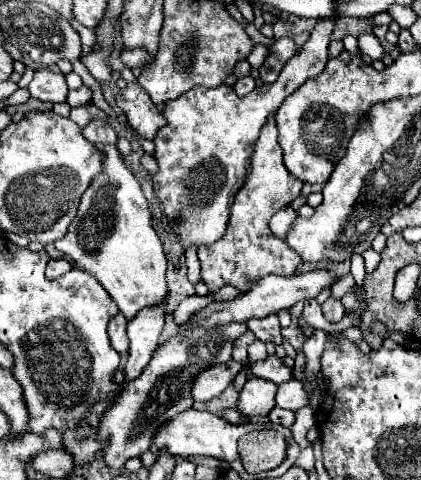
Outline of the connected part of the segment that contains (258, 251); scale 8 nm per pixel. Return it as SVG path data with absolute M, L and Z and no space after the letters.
M271 118L265 124L259 140L255 142L255 152L251 156L251 174L243 188L235 194L231 218L227 224L227 232L215 244L199 248L199 262L201 262L201 278L205 280L209 292L217 292L219 288L231 284L239 290L249 290L251 284L257 284L267 274L291 276L299 270L301 258L295 254L293 248L287 246L285 240L279 240L269 230L271 216L293 202L299 196L301 180L295 180L283 164L283 152L277 142L277 126Z

